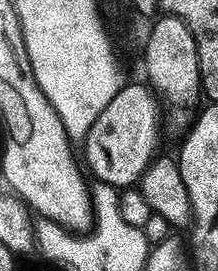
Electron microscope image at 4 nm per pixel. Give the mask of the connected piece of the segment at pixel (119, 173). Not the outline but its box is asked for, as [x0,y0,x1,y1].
[84,81,164,188]

